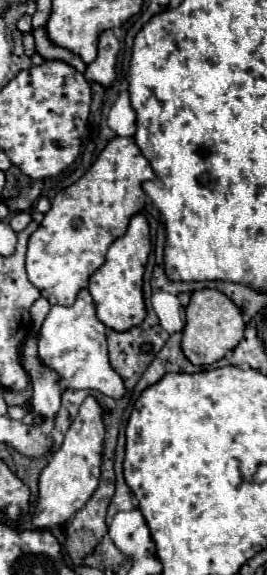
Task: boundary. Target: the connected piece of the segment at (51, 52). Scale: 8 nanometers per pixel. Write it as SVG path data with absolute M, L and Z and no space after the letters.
M41 27L41 29L35 29L35 31L33 31L33 37L35 37L35 51L37 51L43 59L59 59L65 61L65 63L69 63L69 65L75 67L77 71L84 74L83 72L85 72L86 65L81 58L71 51L59 47L59 45L51 43L43 27Z

